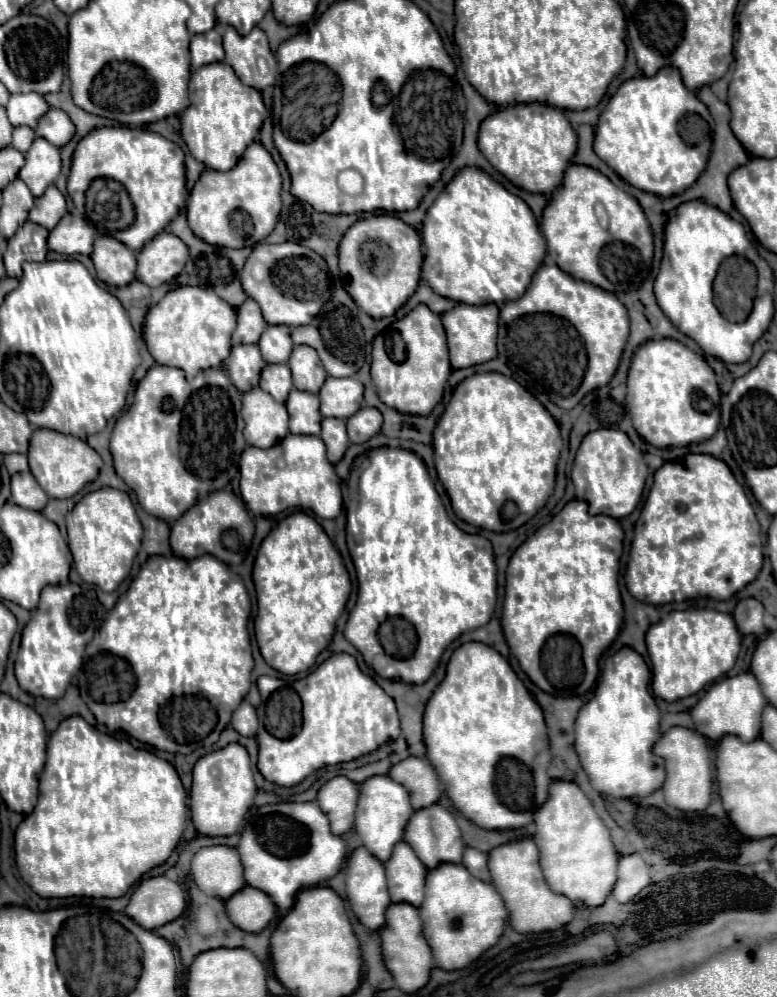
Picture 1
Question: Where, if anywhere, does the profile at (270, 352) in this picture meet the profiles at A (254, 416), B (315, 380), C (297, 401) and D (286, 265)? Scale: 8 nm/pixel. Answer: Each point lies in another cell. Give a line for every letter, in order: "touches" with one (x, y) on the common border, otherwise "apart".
A: apart
B: touches (290, 353)
C: apart
D: touches (280, 323)

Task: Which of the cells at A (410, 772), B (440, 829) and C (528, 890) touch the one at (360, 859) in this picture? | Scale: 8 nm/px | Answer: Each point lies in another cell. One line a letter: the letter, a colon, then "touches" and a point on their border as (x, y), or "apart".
A: apart
B: apart
C: apart

